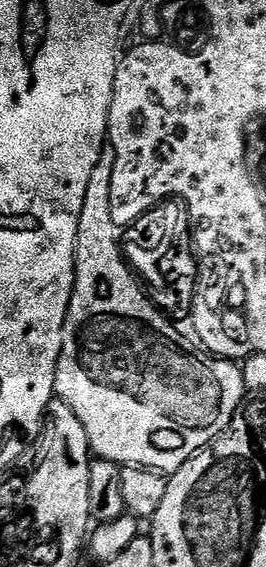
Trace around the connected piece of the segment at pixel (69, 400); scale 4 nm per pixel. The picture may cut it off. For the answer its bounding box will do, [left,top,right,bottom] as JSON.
[54,145,248,473]

